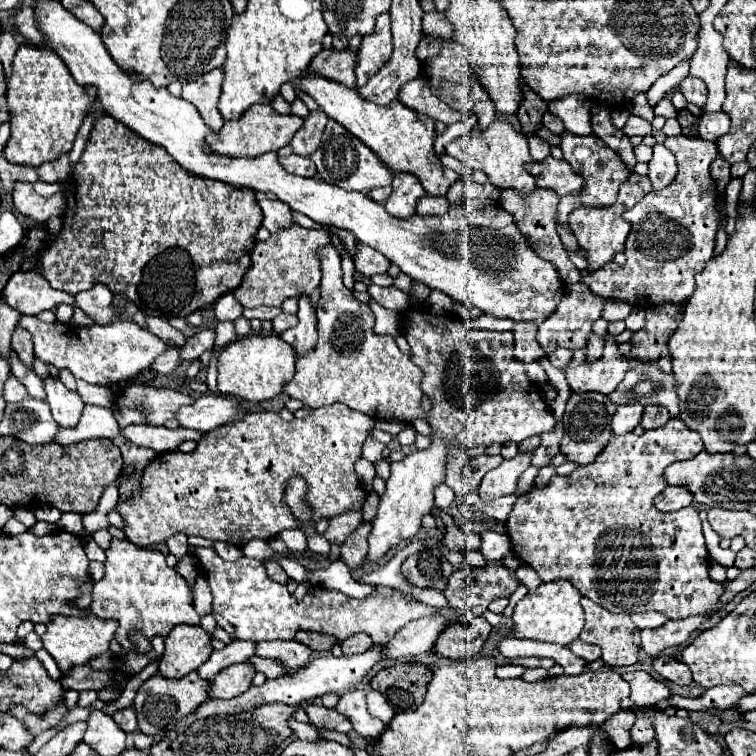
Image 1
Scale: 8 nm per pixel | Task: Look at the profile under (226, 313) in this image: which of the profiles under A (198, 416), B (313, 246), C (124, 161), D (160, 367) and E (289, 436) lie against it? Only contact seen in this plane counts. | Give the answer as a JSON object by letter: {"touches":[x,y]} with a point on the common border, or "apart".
{"A":"apart","B":{"touches":[238,301]},"C":{"touches":[221,296]},"D":"apart","E":"apart"}

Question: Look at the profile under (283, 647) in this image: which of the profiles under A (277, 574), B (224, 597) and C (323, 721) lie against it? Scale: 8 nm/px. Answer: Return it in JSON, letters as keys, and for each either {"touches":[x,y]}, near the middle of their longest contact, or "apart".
{"A":"apart","B":{"touches":[274,639]},"C":"apart"}

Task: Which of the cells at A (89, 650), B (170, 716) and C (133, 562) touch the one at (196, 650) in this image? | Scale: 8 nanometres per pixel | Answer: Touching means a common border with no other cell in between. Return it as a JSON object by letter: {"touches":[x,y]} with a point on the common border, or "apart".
{"A":"apart","B":{"touches":[175,678]},"C":{"touches":[178,625]}}

